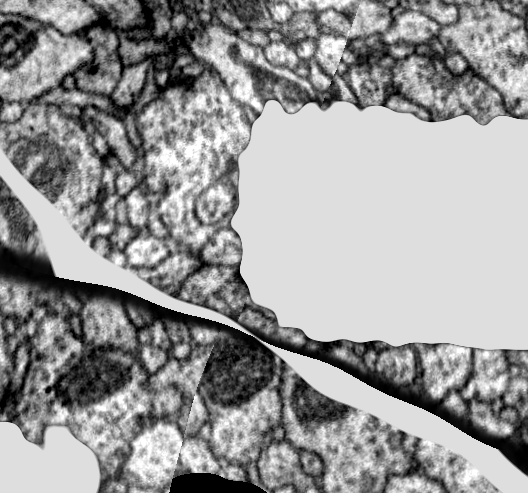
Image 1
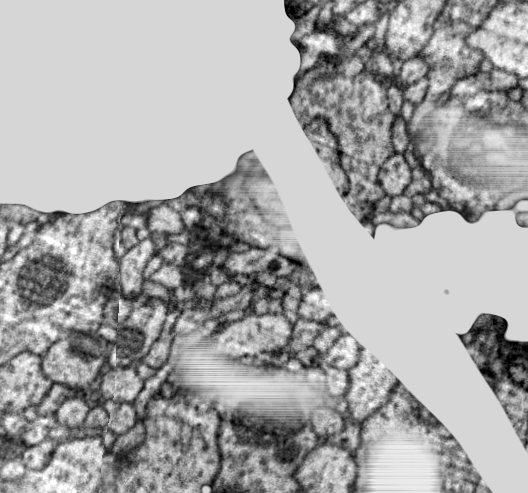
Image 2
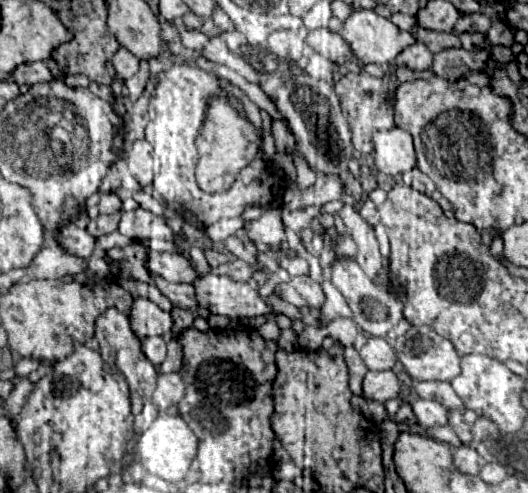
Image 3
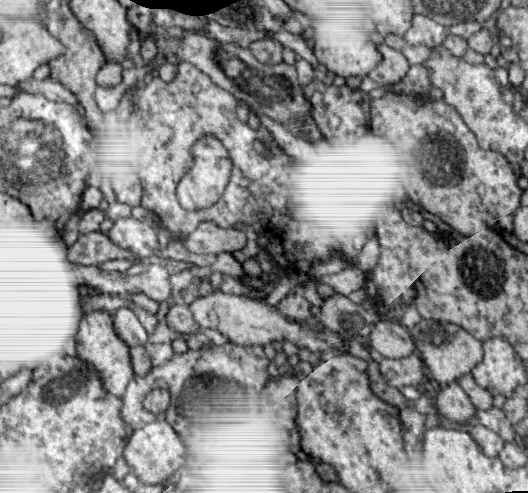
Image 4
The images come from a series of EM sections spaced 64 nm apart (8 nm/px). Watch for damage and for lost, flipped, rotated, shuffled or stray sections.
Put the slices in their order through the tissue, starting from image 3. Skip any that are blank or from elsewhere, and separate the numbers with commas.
3, 2, 4, 1

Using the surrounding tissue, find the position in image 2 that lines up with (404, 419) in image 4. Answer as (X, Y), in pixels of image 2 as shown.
(112, 464)

